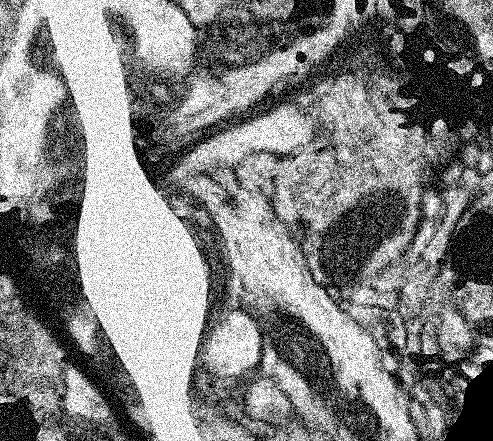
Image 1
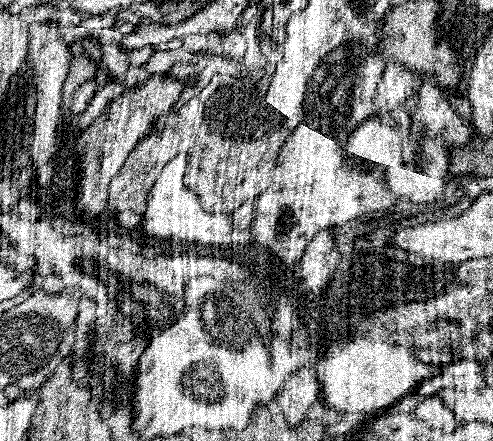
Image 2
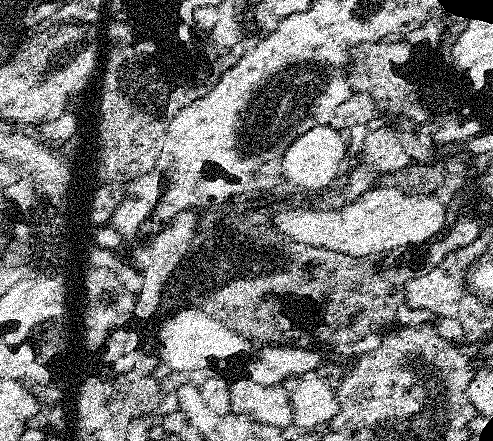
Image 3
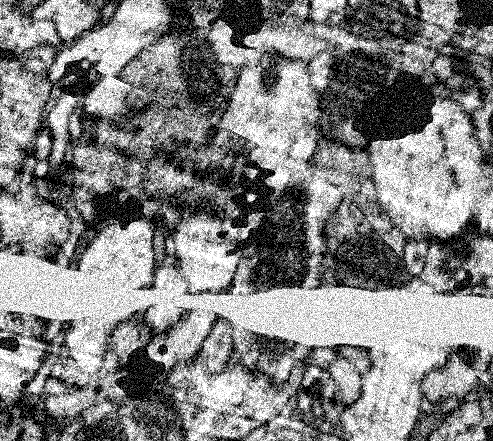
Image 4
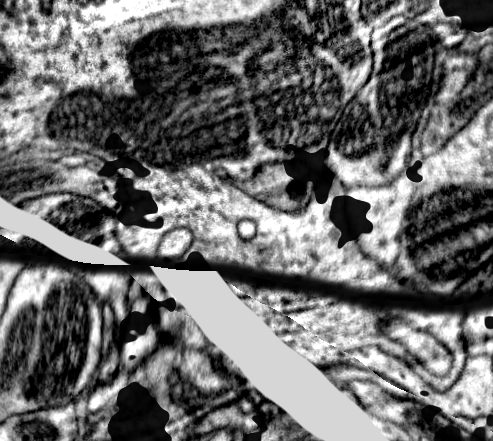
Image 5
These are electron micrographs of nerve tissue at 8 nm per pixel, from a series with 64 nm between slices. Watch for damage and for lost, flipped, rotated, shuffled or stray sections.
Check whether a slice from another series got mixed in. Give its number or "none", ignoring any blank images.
5

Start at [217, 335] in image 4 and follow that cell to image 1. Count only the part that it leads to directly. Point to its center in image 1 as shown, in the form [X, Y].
[264, 404]

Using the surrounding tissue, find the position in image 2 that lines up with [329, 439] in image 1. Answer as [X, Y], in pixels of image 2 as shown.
[397, 12]

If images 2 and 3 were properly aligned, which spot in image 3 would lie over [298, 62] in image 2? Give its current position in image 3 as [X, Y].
[270, 55]

